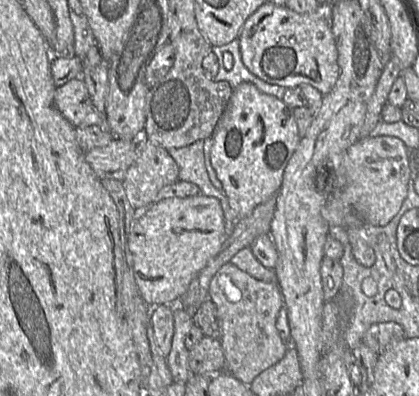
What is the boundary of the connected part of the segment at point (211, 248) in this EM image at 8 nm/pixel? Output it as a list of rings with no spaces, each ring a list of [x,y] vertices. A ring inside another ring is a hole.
[[[199,194],[187,198],[170,198],[147,207],[134,220],[127,236],[127,246],[133,255],[135,282],[144,301],[150,306],[178,301],[194,277],[218,254],[226,236],[224,211],[215,197]]]

